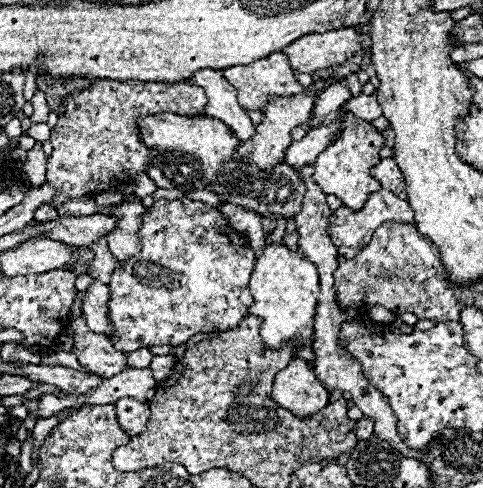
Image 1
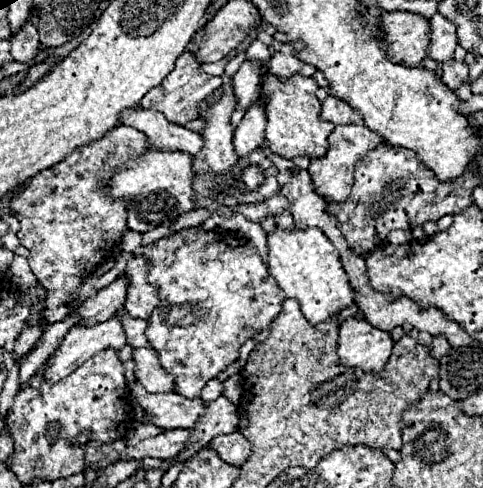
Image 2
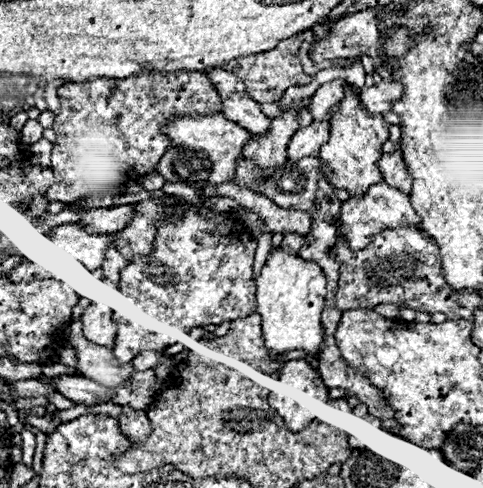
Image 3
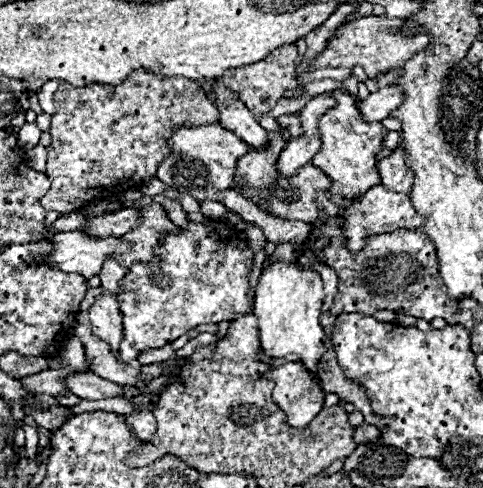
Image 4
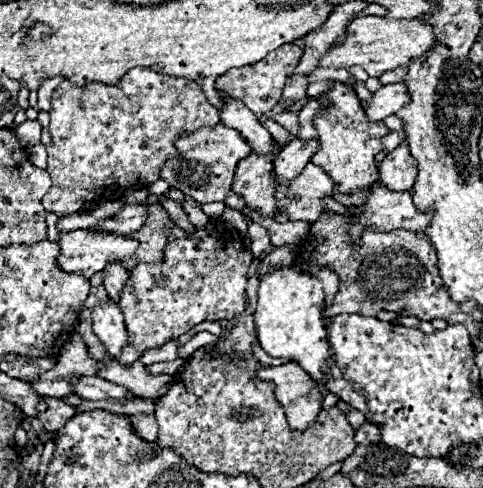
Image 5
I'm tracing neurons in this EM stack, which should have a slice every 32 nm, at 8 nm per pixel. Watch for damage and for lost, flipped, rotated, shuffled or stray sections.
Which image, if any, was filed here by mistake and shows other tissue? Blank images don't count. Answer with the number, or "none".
none

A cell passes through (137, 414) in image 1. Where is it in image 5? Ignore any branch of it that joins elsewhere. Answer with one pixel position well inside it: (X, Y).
(146, 426)

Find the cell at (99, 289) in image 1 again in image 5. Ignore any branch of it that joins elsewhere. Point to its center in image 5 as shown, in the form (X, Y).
(109, 322)

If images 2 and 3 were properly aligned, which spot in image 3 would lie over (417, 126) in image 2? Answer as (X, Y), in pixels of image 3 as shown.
(453, 225)

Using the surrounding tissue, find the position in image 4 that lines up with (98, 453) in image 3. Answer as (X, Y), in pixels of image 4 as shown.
(100, 449)

